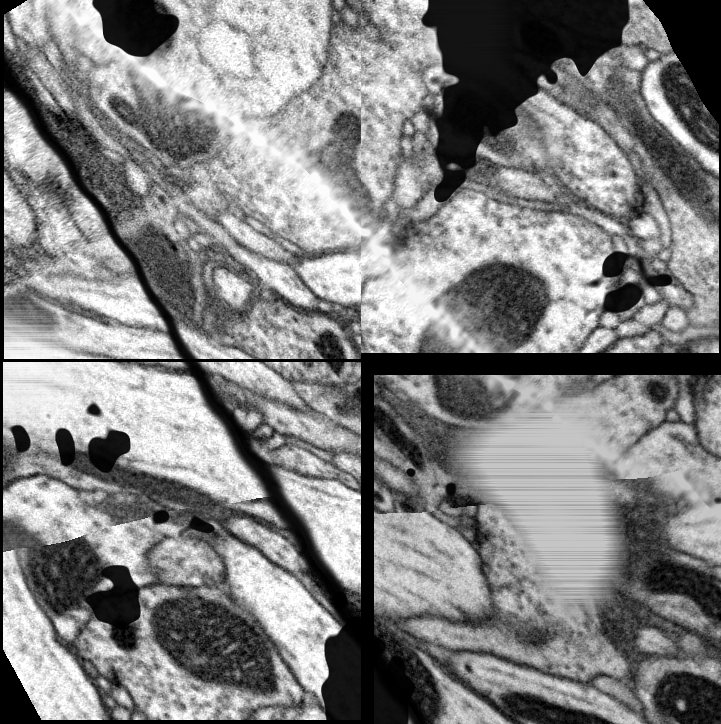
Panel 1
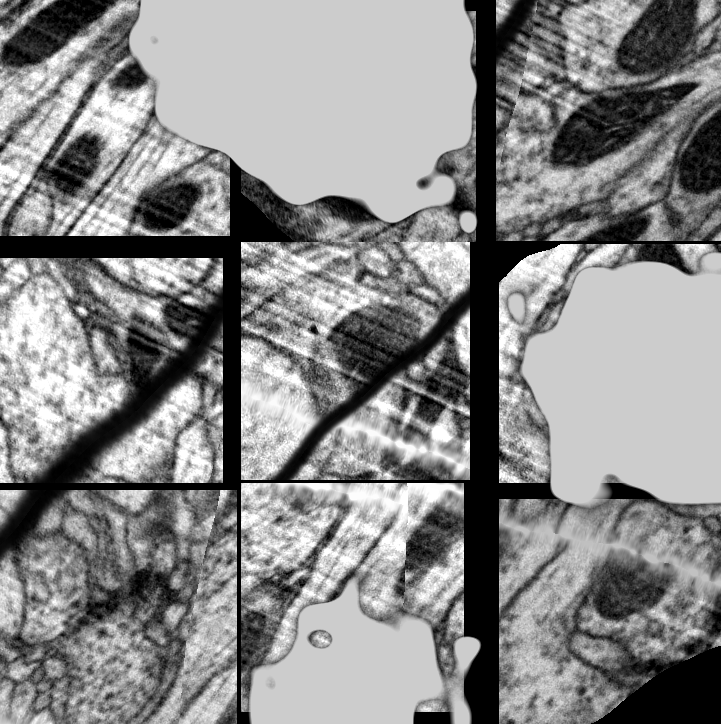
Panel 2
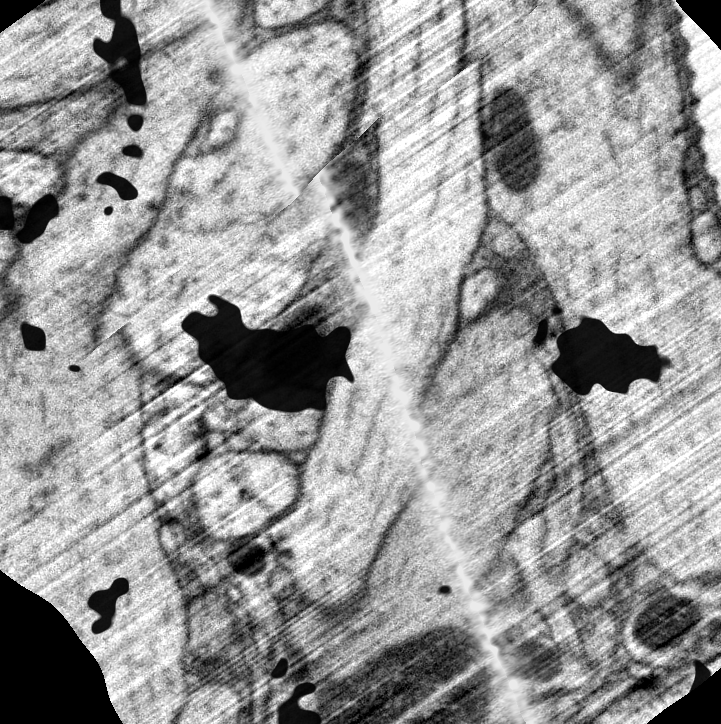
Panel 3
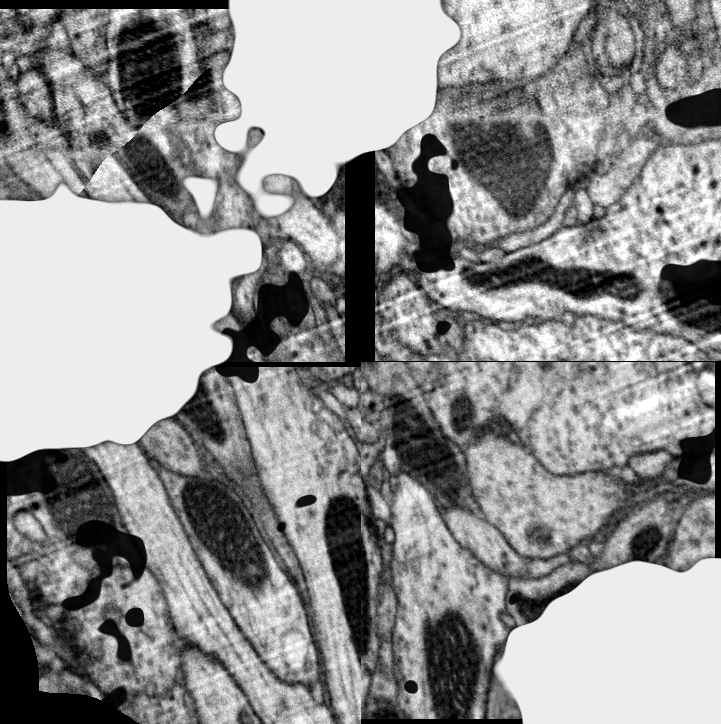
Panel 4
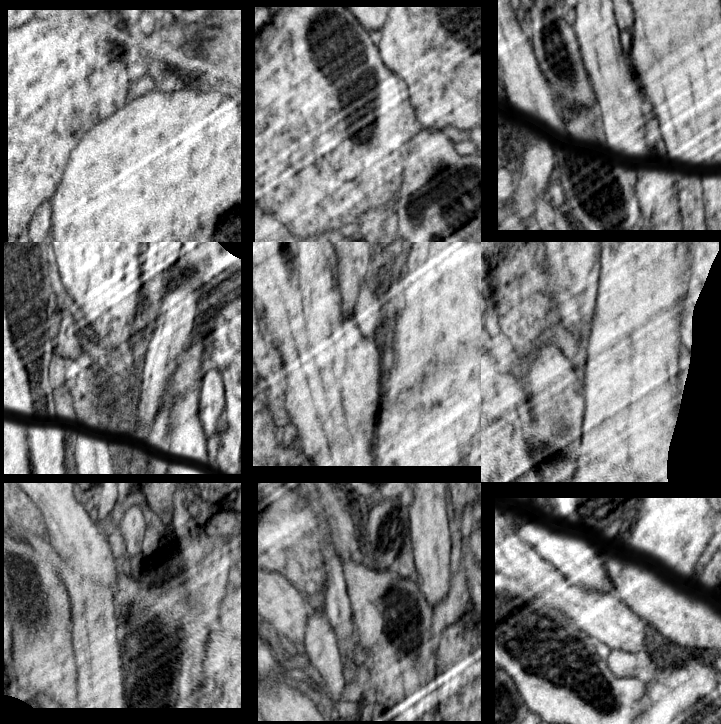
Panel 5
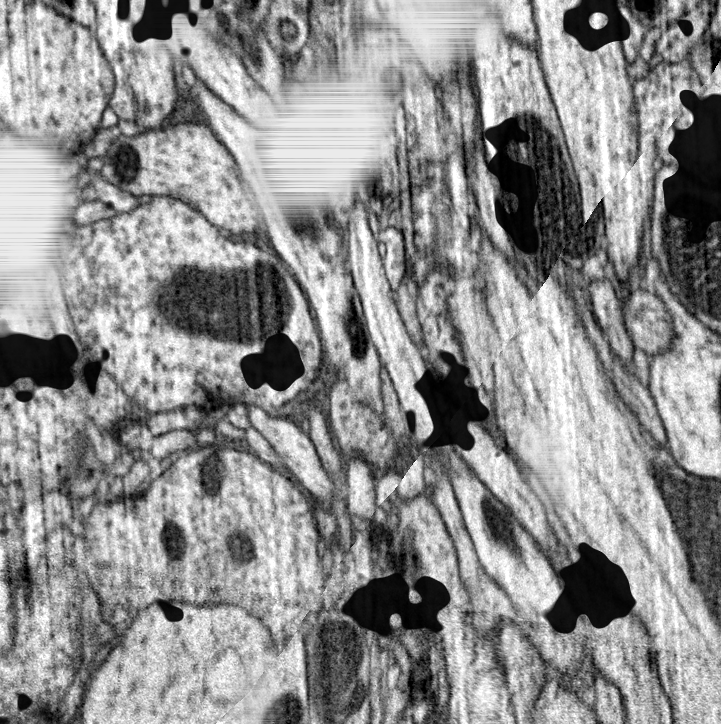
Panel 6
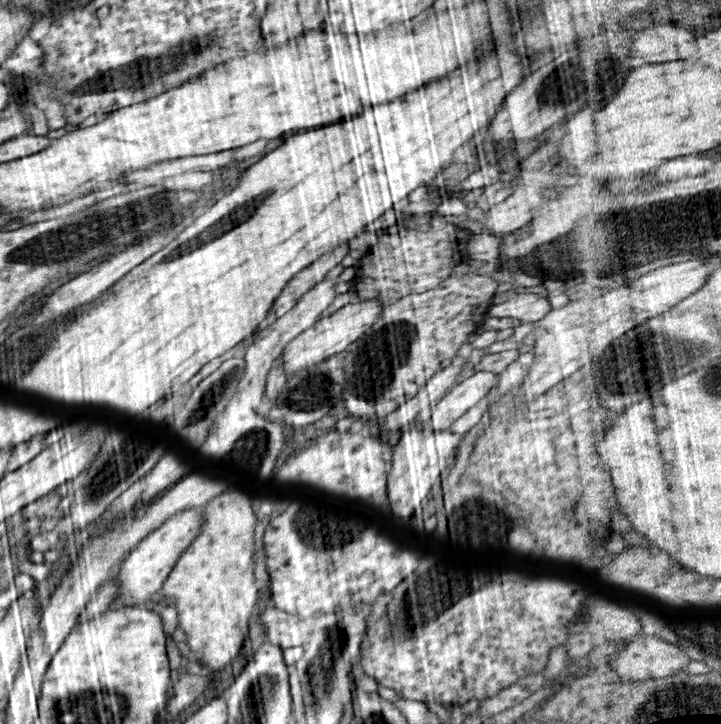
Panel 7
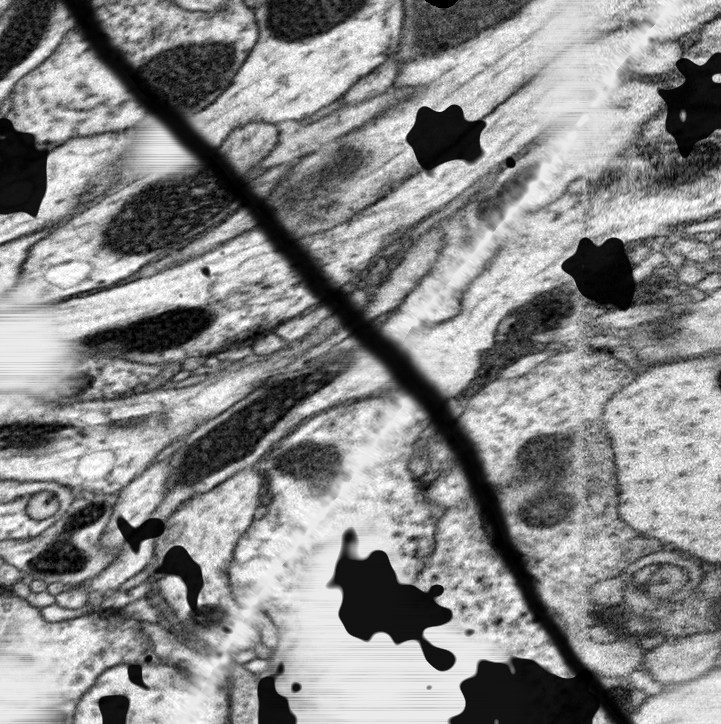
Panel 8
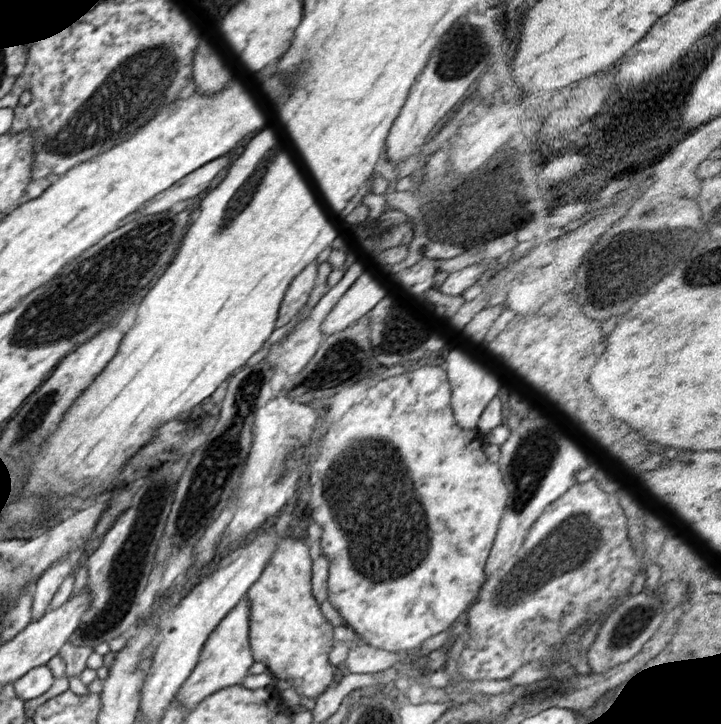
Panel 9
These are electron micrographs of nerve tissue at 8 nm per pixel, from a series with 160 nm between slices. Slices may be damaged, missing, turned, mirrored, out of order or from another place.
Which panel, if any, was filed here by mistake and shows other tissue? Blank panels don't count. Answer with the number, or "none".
3

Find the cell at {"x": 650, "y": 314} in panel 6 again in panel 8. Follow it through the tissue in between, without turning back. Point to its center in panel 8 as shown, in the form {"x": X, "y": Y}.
{"x": 248, "y": 145}

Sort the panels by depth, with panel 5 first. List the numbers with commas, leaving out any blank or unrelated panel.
5, 7, 9, 1, 6, 8, 4, 2

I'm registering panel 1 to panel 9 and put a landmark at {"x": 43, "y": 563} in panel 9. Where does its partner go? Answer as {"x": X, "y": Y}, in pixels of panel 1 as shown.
{"x": 653, "y": 658}

